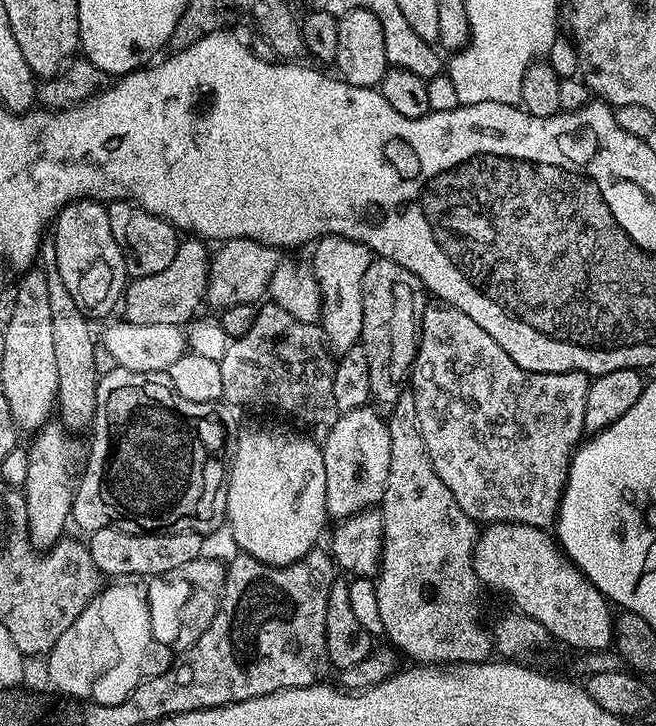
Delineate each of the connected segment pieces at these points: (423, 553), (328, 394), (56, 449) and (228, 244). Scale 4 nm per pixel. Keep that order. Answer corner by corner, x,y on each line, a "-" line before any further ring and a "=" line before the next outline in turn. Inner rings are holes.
411,390
401,391
398,402
394,402
394,406
387,413
386,419
388,433
390,434
390,470
386,478
384,499
378,505
378,511
380,511
384,519
384,545
382,546
380,570
374,577
376,593
378,594
378,618
384,627
384,636
391,647
399,650
403,655
405,652
412,659
409,661
420,666
483,664
493,655
494,645
489,629
480,625
480,591
482,591
482,585
476,576
474,562
472,561
478,535
477,521
470,519
466,514
466,510
462,510
462,506
458,506
458,502
454,502
454,494
450,494
450,490
446,490
446,482
442,482
442,478
438,478
438,474
428,457
426,446
422,442
422,434
418,426
418,410
414,406
414,393
=
271,302
264,303
256,308
256,317
250,325
250,331
242,334
242,338
231,341
226,354
222,354
219,361
222,370
222,397
232,406
265,404
266,407
273,408
278,415
285,416
293,429
303,432
311,440
323,442
326,434
334,430
334,422
341,414
334,402
336,360
320,327
316,324
298,322
298,318
286,314
282,306
=
49,422
31,437
32,448
27,449
30,470
26,473
26,482
22,486
24,501
26,502
26,514
28,515
28,537
32,547
37,550
47,550
64,535
64,527
69,527
72,515
72,498
74,495
74,476
72,471
76,468
76,448
72,445
69,429
60,422
=
250,238
226,240
211,253
208,261
207,307
223,310
239,304
255,305
267,293
268,283
282,259
281,249
259,244

